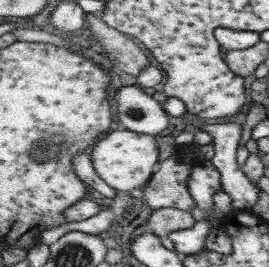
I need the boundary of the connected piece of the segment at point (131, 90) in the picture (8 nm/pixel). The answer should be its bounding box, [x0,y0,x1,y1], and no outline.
[113,85,170,135]

